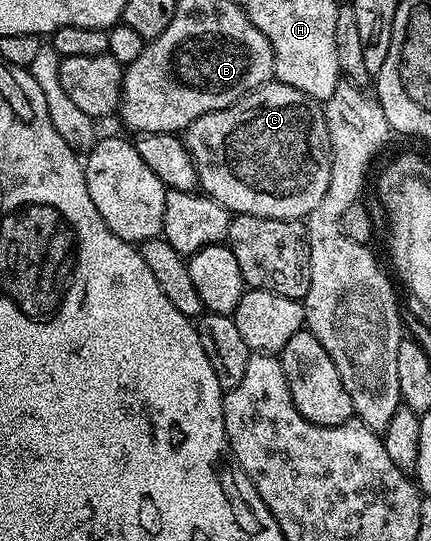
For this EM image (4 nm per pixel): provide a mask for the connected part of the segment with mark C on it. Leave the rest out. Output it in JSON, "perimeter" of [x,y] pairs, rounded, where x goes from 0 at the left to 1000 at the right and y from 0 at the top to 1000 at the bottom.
{"perimeter":[[[624,152],[608,161],[594,163],[587,170],[573,170],[552,189],[543,189],[529,200],[497,203],[487,211],[469,211],[422,246],[427,268],[445,288],[455,309],[455,336],[462,353],[476,362],[497,366],[527,384],[531,394],[550,399],[596,399],[599,403],[636,403],[638,407],[691,407],[703,409],[738,381],[747,370],[747,359],[756,359],[756,344],[766,340],[766,314],[770,312],[770,292],[761,272],[761,246],[752,242],[752,203],[735,187],[719,183],[701,166],[682,166],[682,159],[664,159],[647,152]]]}

